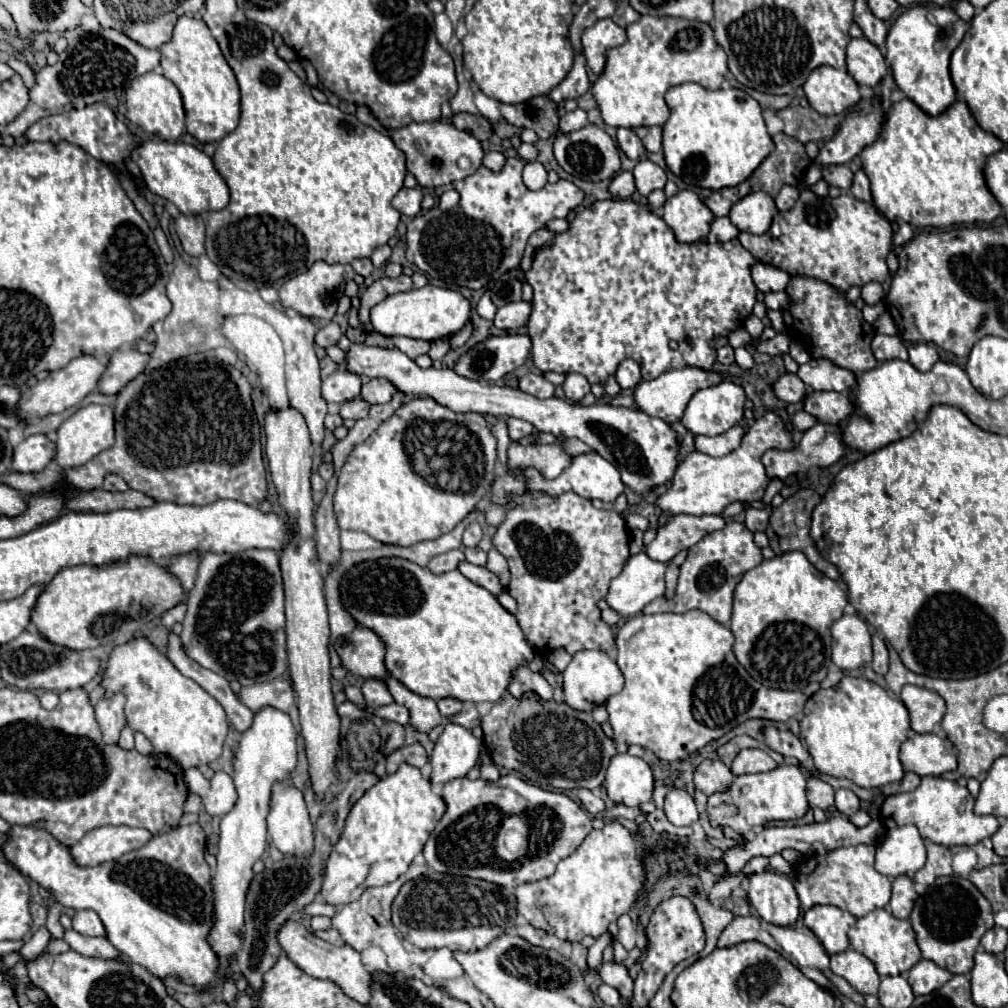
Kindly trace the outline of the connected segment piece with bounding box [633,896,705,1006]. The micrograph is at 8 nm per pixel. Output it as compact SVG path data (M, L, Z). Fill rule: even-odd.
M675 896L671 900L665 900L657 906L657 910L651 916L651 922L647 926L647 940L649 940L649 950L641 962L641 972L635 978L635 990L633 990L633 1000L639 1006L645 1006L661 986L663 978L685 958L699 954L705 948L705 934L701 928L701 920L695 912L695 906L681 896Z

